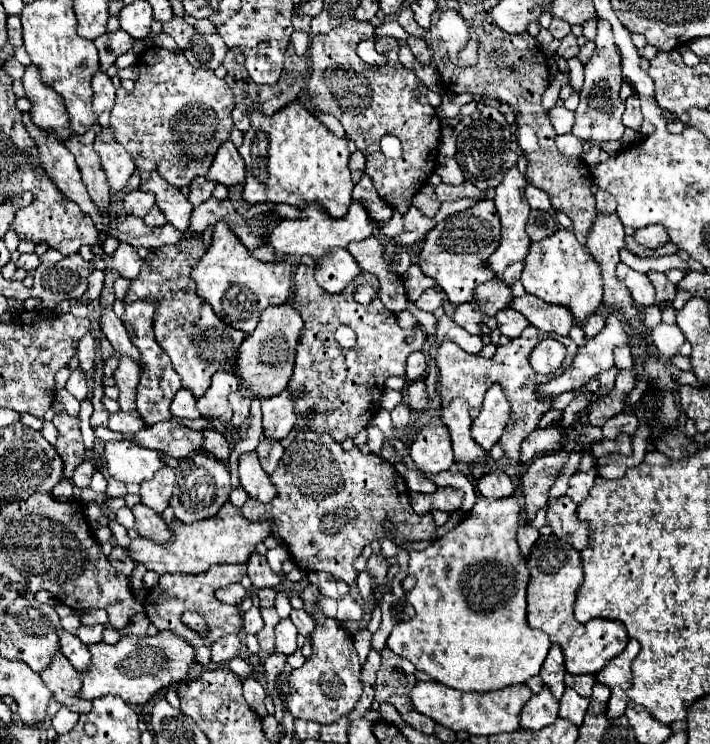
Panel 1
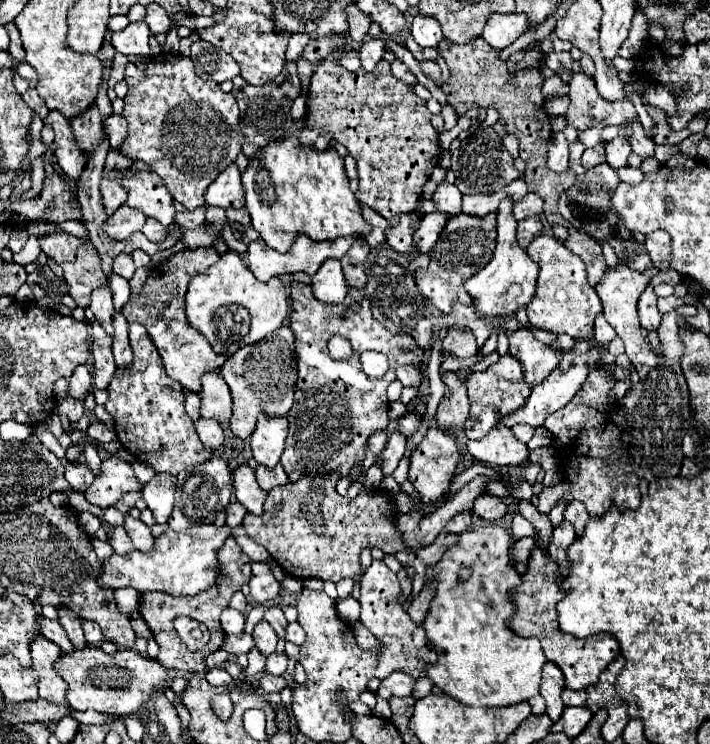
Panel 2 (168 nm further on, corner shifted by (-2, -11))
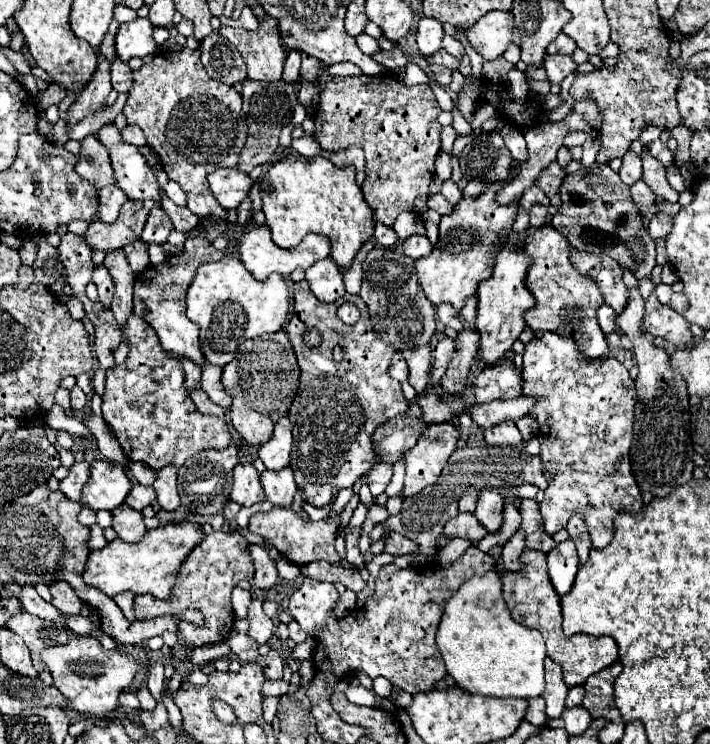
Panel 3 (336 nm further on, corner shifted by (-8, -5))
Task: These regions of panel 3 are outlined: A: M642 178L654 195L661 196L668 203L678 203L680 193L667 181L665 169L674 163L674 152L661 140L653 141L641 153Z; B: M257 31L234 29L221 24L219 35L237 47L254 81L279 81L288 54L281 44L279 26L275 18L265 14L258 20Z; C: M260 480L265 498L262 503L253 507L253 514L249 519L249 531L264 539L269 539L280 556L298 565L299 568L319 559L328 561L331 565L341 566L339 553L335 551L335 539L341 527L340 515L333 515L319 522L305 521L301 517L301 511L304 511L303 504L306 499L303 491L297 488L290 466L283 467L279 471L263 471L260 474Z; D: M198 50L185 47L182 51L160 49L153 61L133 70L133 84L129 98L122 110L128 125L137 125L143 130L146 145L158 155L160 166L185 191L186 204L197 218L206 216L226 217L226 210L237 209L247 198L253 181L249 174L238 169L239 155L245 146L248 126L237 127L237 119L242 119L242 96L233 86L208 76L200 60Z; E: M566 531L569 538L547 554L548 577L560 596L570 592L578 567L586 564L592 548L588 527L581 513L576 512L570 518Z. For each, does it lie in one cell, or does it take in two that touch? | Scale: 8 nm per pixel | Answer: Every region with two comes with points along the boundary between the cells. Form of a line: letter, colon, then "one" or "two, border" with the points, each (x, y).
A: two, border (645, 150), (654, 156), (665, 168)
B: one
C: two, border (297, 488), (291, 503), (286, 507), (278, 506), (266, 511), (253, 512)
D: two, border (237, 166), (220, 166), (206, 177), (212, 195), (225, 210)
E: two, border (570, 537), (575, 551), (580, 564)

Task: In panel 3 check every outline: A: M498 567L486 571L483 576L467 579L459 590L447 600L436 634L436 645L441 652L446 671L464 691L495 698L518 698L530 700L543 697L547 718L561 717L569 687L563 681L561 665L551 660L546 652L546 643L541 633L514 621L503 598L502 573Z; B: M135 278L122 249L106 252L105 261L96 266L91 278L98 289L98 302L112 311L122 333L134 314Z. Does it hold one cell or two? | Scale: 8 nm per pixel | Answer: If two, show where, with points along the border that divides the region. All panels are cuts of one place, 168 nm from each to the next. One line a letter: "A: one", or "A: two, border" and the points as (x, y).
A: two, border (547, 655), (543, 662), (545, 684), (541, 695)
B: two, border (102, 265), (114, 283), (114, 294), (111, 298), (110, 309)

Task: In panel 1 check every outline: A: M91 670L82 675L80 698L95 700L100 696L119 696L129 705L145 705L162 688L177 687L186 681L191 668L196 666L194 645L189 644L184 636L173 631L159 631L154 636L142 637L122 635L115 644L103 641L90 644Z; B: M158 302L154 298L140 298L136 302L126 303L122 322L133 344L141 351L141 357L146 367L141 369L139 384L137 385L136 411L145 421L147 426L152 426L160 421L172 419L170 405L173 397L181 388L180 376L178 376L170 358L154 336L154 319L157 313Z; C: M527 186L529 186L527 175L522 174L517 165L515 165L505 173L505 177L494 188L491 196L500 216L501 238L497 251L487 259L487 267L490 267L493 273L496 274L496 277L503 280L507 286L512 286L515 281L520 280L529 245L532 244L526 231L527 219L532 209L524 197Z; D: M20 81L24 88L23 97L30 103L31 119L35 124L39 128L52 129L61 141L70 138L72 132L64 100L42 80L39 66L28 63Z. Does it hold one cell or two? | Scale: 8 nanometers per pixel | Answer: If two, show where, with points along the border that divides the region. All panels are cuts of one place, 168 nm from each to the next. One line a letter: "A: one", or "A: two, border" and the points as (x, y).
A: one
B: one
C: one
D: one

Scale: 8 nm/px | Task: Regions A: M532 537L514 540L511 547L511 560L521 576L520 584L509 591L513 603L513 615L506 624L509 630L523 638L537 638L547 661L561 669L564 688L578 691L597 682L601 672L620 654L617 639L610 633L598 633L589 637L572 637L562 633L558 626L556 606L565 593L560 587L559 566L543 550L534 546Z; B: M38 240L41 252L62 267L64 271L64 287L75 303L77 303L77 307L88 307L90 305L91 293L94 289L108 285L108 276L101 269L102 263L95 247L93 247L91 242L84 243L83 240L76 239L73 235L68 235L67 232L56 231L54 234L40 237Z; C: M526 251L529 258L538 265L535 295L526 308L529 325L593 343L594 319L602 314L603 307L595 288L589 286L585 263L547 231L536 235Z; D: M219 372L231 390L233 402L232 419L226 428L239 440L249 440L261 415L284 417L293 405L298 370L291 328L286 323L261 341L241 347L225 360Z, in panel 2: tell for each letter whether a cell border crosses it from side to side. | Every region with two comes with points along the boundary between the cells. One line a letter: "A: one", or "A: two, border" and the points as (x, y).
A: two, border (535, 547), (530, 552), (526, 570), (522, 576)
B: one
C: one
D: one

